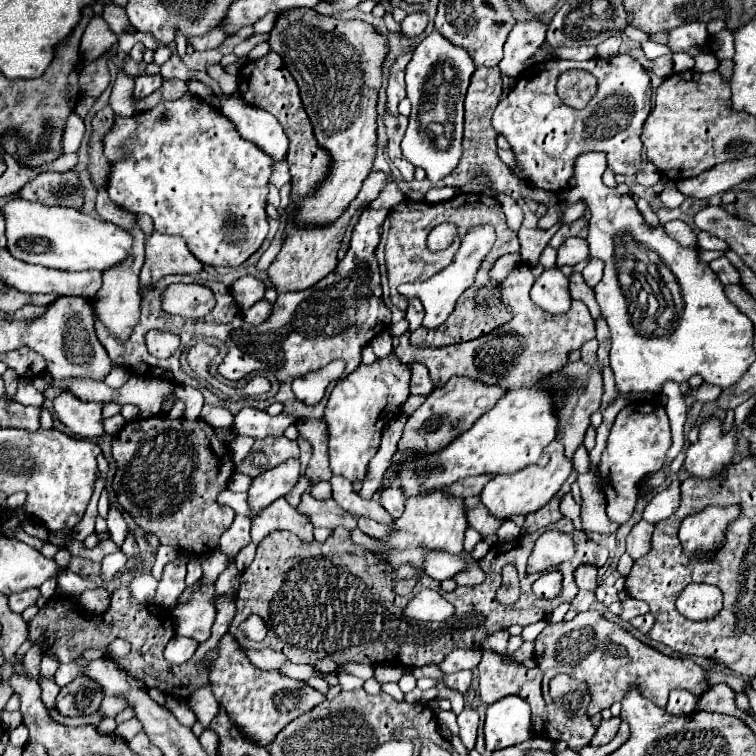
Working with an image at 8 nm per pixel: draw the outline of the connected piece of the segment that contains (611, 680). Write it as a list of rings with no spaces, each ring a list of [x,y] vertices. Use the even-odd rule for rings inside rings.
[[[580,612],[570,622],[548,624],[536,638],[534,660],[544,672],[544,684],[558,674],[568,674],[570,678],[586,684],[590,694],[590,706],[586,710],[588,716],[598,714],[602,708],[610,708],[616,700],[622,700],[628,684],[636,684],[640,692],[660,708],[666,706],[668,694],[676,688],[690,690],[698,696],[708,688],[704,684],[706,670],[692,658],[666,656],[634,638],[622,626],[608,622],[600,612]]]

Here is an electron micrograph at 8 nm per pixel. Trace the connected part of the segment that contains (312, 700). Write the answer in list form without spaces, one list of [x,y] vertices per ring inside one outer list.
[[[226,632],[216,646],[216,658],[210,660],[210,686],[216,700],[222,702],[230,720],[254,742],[270,744],[274,736],[284,730],[296,716],[312,710],[316,704],[324,702],[324,694],[310,688],[304,680],[294,680],[278,670],[256,668],[246,652],[238,646],[236,638]]]

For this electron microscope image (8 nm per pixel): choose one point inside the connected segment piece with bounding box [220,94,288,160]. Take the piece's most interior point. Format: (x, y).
(254, 124)

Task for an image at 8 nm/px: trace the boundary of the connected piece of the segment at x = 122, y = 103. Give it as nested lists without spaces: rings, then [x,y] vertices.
[[[124,70],[118,72],[118,78],[114,82],[114,88],[112,88],[112,96],[110,96],[110,104],[114,108],[114,112],[120,116],[132,116],[134,114],[134,106],[136,106],[136,100],[132,96],[132,88],[134,88],[134,80],[128,78],[124,74]]]

